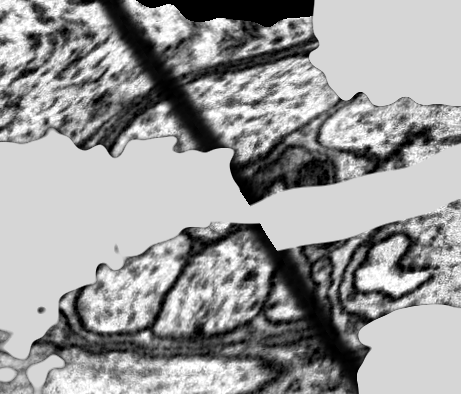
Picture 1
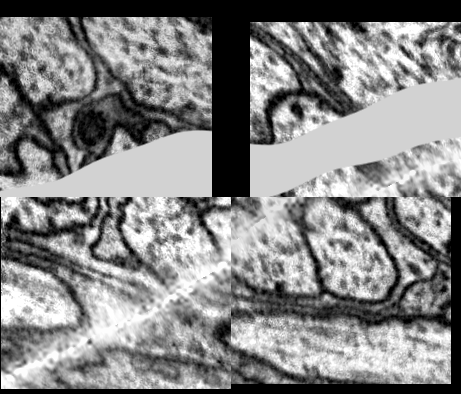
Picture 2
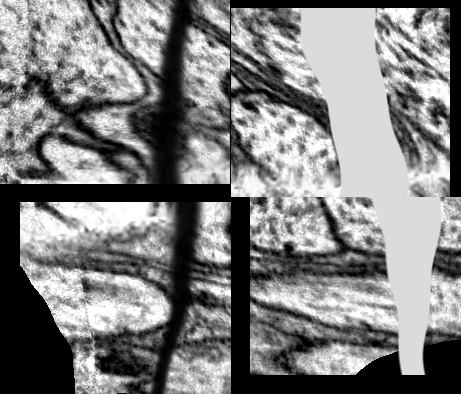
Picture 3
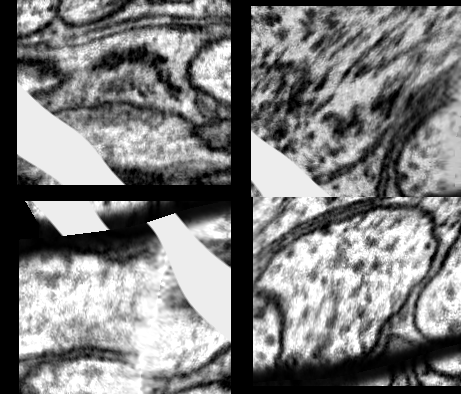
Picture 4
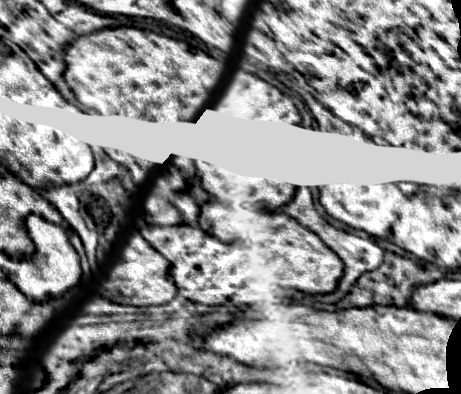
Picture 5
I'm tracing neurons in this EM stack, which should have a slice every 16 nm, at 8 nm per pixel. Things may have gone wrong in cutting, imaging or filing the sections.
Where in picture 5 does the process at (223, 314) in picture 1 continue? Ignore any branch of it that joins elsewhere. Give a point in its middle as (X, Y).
(214, 274)

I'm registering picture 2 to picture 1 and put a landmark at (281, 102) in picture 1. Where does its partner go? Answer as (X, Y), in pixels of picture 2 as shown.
(141, 48)

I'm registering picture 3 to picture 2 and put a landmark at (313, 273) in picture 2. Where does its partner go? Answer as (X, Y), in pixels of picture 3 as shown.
(327, 232)

